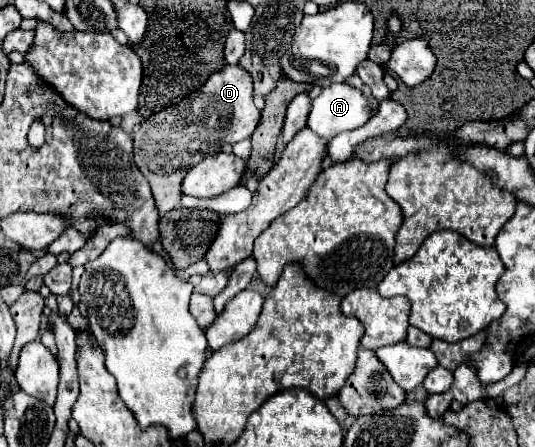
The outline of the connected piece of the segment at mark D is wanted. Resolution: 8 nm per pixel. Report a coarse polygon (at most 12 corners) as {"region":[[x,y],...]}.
{"region":[[223,65],[133,135],[159,215],[183,175],[253,135],[251,77]]}

